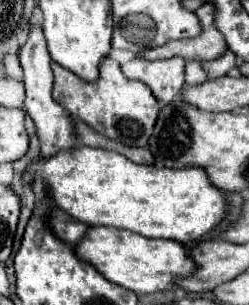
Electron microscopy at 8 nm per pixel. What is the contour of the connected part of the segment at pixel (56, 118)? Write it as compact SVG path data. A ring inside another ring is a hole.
M38 24L28 26L28 38L20 46L20 62L22 62L22 68L24 68L26 110L36 122L38 136L40 136L40 142L42 142L42 156L50 156L50 154L56 154L58 150L78 146L78 140L72 134L72 124L70 124L70 118L68 118L66 110L58 102L54 102L54 98L52 98L52 82L54 82L52 80L52 68L50 68L52 60L50 60L48 48L46 48L44 32Z

